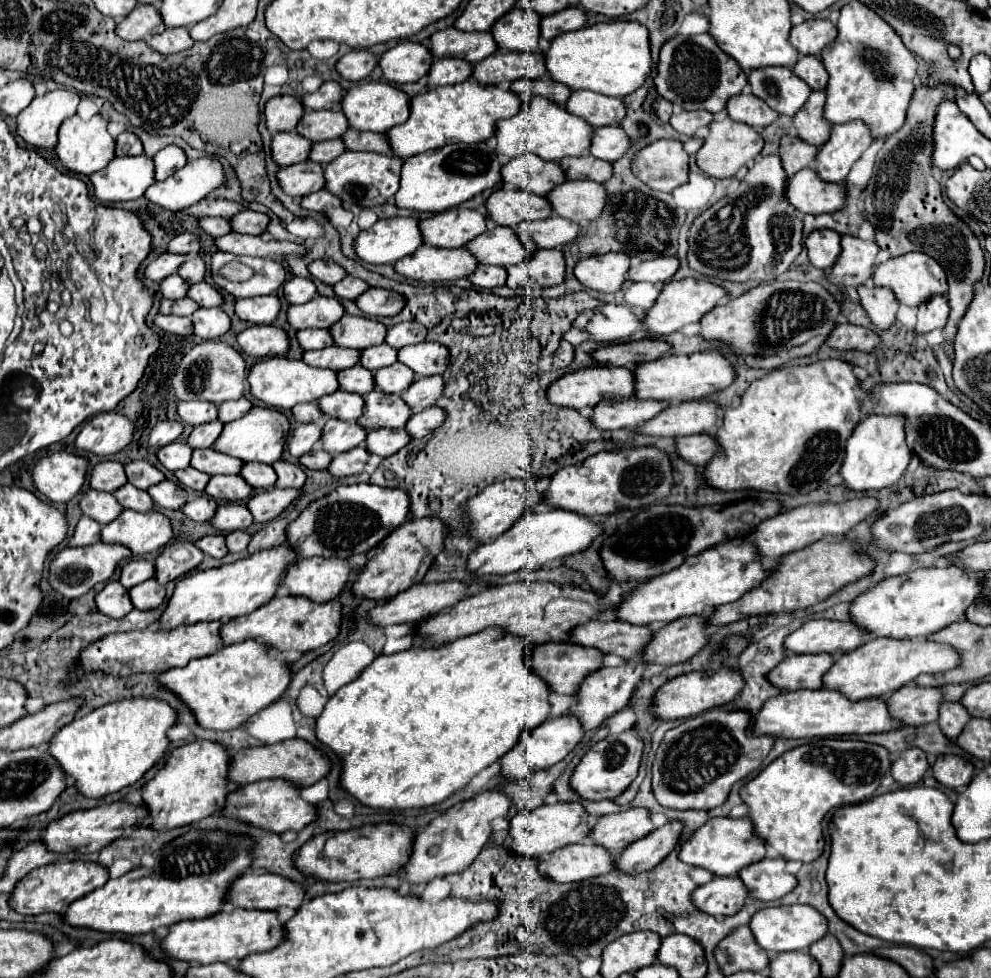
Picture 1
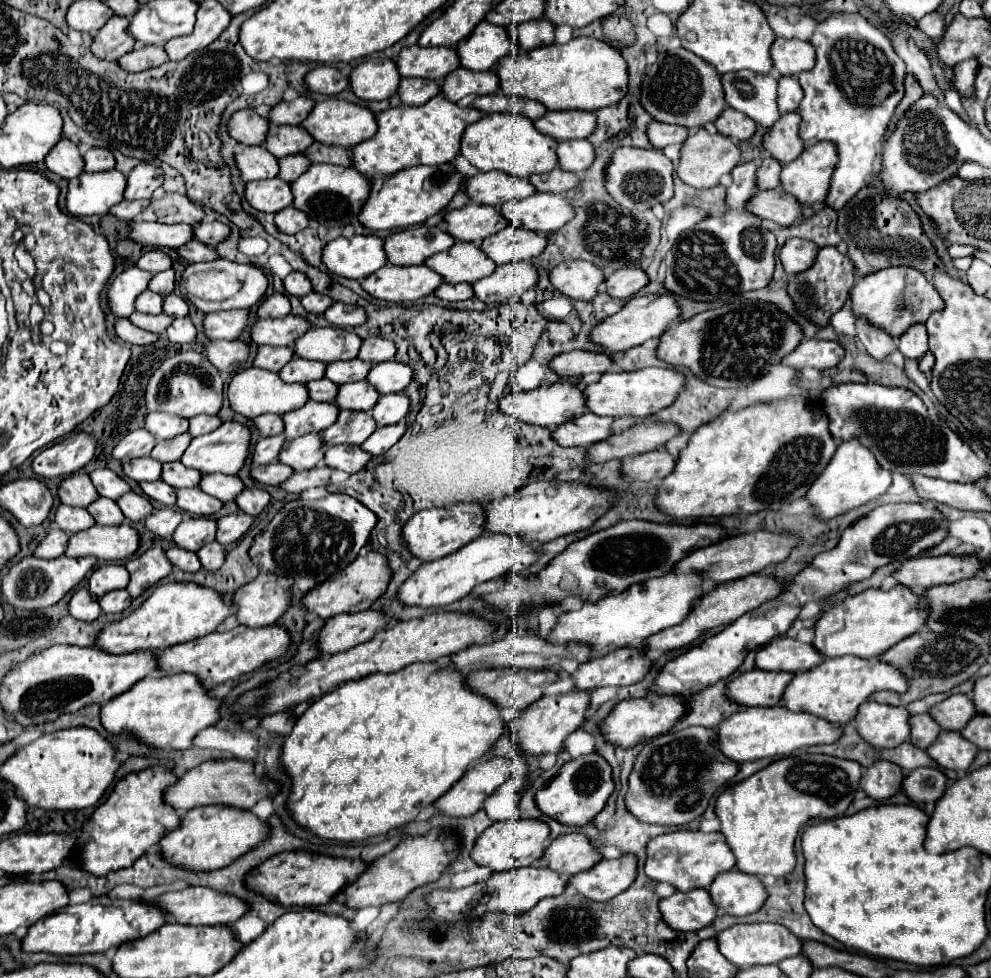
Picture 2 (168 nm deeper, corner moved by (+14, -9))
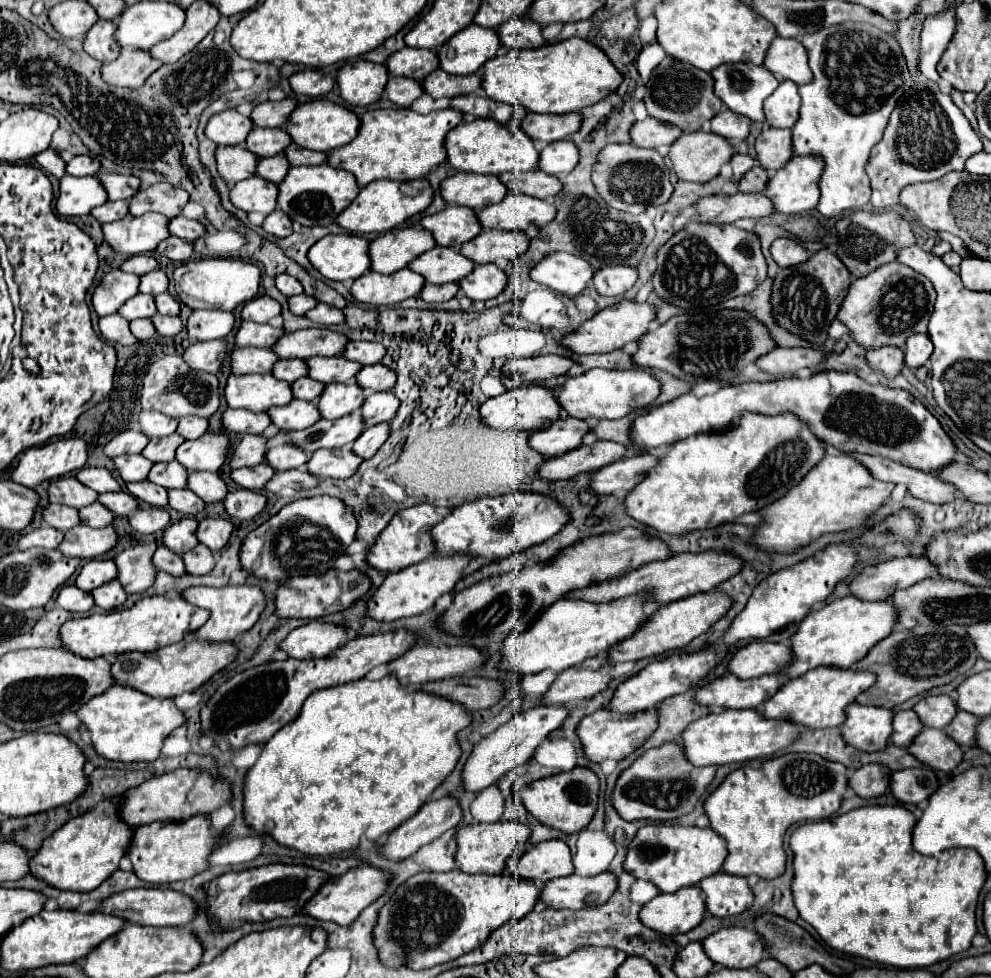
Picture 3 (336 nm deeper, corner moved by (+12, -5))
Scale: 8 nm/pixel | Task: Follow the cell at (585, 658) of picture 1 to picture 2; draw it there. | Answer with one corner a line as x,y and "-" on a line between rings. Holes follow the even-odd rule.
480,670
466,676
466,686
492,700
498,708
524,710
532,702
542,698
542,690
558,676
552,670

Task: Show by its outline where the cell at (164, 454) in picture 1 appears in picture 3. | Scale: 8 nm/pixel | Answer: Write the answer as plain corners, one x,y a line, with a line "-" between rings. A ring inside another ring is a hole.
130,454
130,456
118,456
114,458
116,470
120,472
124,482
142,482
148,478
150,468
154,462
146,460
142,454

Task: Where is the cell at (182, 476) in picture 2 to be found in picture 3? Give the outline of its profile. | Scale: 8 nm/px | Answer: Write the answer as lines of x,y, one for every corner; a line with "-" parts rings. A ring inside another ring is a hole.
162,462
162,464
154,464
154,468
150,470
148,480
152,480
154,484
160,484
164,488
186,488
188,482
188,470
178,462

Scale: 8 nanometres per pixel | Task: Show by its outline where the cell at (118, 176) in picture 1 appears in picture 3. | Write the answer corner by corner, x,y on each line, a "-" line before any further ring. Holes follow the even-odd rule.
66,174
60,180
60,196
56,202
56,210
62,216
84,216
90,214
92,208
102,206
106,200
108,194
96,176
76,178

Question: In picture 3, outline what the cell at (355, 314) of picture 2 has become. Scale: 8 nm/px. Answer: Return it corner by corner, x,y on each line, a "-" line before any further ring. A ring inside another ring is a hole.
318,304
316,308
312,308
308,314
306,314
312,322
316,324
324,324
324,326
332,326
332,324
342,324
346,320
344,312
340,308
334,308
330,304

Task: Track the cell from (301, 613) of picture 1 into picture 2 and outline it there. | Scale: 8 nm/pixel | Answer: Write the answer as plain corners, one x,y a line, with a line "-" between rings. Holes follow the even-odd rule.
236,626
230,632
212,632
208,636
190,640
188,644
176,644
176,648
166,648
154,652
156,668
160,676
172,676
180,672
194,674
204,688
214,688
224,684
226,680
238,678
240,674
254,672
264,662
282,656
288,650
288,632
282,626
266,626
266,628
244,628

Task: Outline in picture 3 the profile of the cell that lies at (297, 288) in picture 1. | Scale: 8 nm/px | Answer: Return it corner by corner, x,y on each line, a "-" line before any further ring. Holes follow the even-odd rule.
258,296
258,298
250,300
250,302
246,302
246,306
242,310
242,318
264,324
264,322
270,322
272,318
280,316
280,312
282,312
282,306
274,298

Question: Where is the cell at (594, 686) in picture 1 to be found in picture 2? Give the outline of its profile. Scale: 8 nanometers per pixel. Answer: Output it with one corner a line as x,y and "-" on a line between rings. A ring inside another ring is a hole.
566,692
560,696
546,696
530,704
516,720
510,722
512,730
512,742
516,748
520,748
524,754
558,754
562,748
562,742
568,734
578,730
584,722
584,712
588,708
588,692

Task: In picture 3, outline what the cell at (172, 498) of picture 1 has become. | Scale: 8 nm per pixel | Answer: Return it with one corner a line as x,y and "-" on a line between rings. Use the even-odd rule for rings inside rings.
114,492
114,494
100,494
102,504
110,508
116,516
128,516
138,510
138,500
128,492

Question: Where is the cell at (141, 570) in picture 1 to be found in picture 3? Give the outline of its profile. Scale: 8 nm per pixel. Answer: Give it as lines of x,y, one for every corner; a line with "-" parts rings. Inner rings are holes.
90,560
88,564
84,564
84,568
80,570
78,578
76,578
76,586
92,592
94,588
112,582
118,576
118,568
114,564
114,560

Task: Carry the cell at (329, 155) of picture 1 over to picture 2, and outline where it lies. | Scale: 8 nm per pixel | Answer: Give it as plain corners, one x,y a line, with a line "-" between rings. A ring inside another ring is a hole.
286,156
278,160
278,178
286,180
286,182
294,182
306,168
310,166
310,160
306,156

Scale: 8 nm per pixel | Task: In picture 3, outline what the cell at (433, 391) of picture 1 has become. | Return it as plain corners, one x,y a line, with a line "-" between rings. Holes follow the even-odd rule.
388,390
388,392
372,392
366,396
366,402
362,404
362,416
366,428
376,426
380,422
390,422
400,408
400,400

